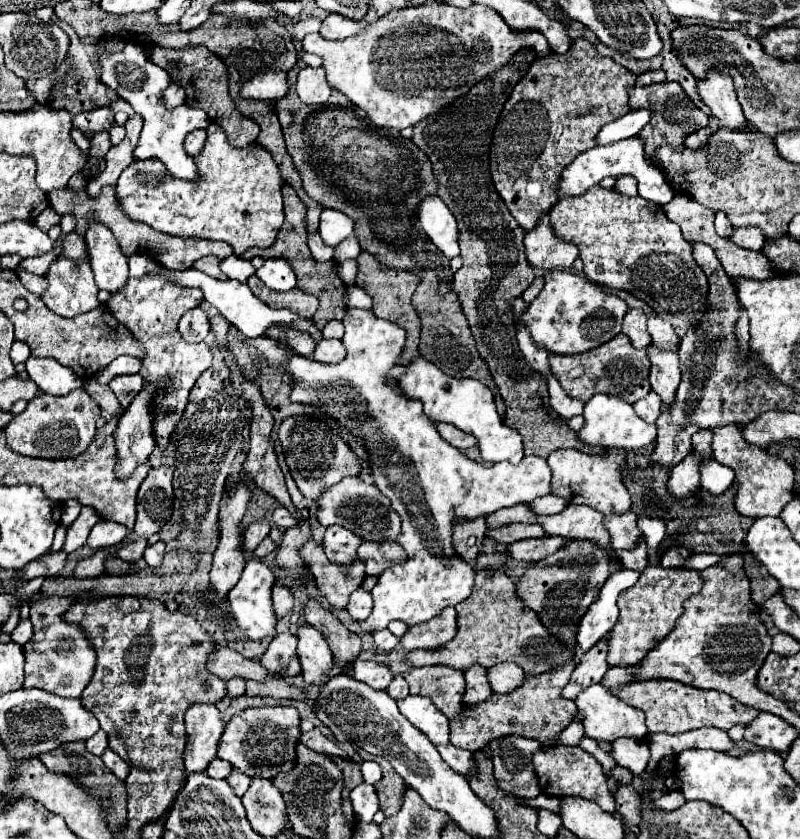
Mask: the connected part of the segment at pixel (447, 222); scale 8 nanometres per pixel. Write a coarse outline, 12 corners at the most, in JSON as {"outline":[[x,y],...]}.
{"outline":[[439,197],[419,205],[429,239],[451,259],[459,255],[459,229]]}

